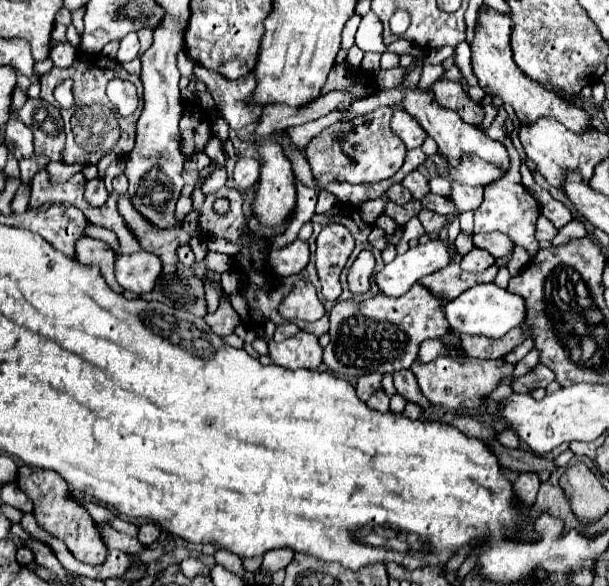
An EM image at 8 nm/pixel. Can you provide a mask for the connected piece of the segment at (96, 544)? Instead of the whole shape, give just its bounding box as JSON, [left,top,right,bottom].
[18,467,108,565]

